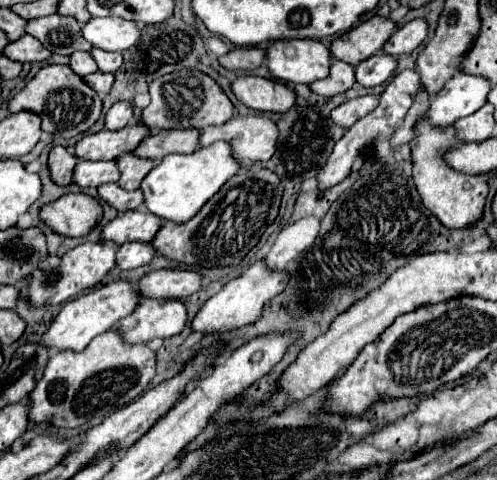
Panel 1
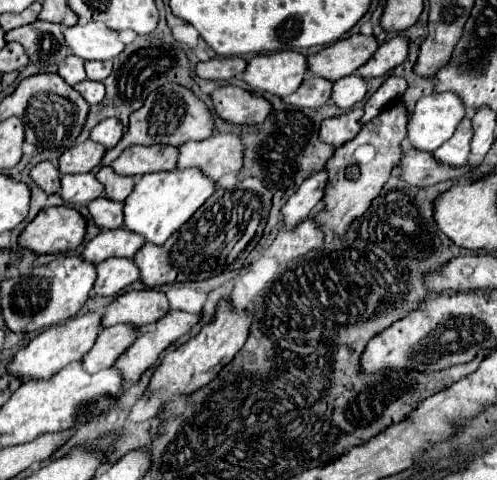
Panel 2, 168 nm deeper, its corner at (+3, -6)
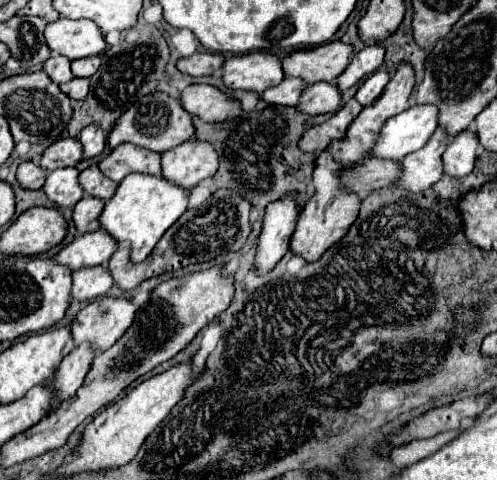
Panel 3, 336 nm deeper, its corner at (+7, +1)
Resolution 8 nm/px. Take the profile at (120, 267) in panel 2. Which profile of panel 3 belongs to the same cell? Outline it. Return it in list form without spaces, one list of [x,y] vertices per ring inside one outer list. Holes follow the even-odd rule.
[[[105,265],[73,271],[73,291],[71,293],[75,301],[97,299],[105,295],[111,287],[113,287],[113,277],[109,277],[109,269],[105,269]]]

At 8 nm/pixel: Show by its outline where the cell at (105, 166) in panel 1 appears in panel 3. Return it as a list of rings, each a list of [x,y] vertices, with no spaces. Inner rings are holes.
[[[75,167],[51,171],[47,175],[43,189],[45,189],[45,193],[51,201],[53,201],[53,195],[55,195],[55,203],[59,207],[73,207],[85,195],[83,187],[79,185],[79,171]]]

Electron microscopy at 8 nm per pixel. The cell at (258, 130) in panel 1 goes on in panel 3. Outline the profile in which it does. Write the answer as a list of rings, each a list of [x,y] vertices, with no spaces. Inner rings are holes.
[[[191,137],[163,153],[163,177],[191,189],[201,179],[215,175],[219,161],[221,155],[213,149],[213,145],[209,145],[209,141],[197,141],[197,137]]]

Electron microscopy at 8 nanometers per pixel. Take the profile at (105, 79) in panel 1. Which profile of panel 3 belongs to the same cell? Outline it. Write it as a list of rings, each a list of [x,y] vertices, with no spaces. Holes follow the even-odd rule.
[[[75,77],[67,83],[61,83],[59,85],[63,93],[67,93],[71,99],[85,99],[87,93],[89,93],[89,79],[81,79],[81,77]]]

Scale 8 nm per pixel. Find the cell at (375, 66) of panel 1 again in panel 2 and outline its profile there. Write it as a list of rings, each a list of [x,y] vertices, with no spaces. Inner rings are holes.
[[[351,74],[333,84],[331,102],[339,108],[351,108],[355,102],[363,100],[365,92],[367,92],[367,82],[361,80],[357,74]]]

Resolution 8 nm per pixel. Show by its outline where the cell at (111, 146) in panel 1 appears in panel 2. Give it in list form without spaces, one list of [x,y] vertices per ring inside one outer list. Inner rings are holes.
[[[85,140],[81,144],[75,144],[73,148],[65,150],[59,156],[59,172],[61,174],[83,174],[91,172],[105,154],[105,148],[101,144],[93,144],[93,140]]]

